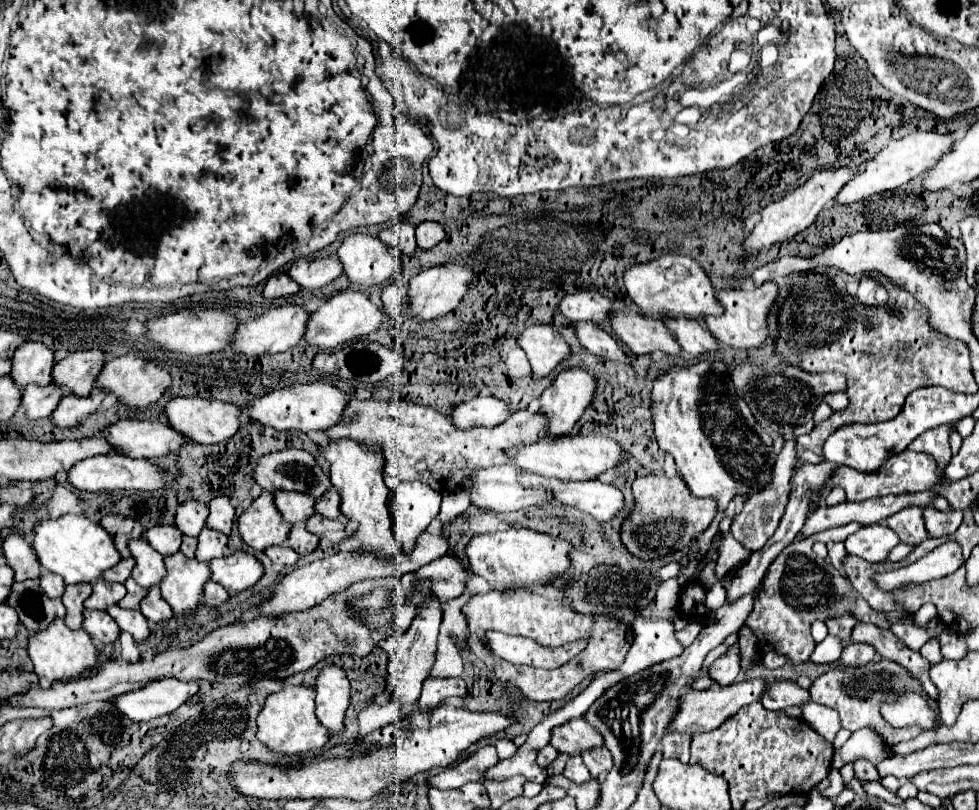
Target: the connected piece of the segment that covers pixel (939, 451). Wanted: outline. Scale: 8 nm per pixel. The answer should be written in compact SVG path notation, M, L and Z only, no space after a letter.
M939 426L925 434L921 434L913 444L909 444L909 450L925 452L935 458L939 468L945 468L951 462L951 450L949 450L949 434L951 426Z

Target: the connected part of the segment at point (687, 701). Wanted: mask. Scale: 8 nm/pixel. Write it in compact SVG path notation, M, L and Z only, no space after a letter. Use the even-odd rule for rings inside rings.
M755 678L755 680L741 680L737 684L731 684L731 688L719 688L719 686L711 686L709 690L691 690L681 698L679 704L679 712L675 716L675 720L671 722L671 730L677 732L687 732L687 734L695 734L695 732L709 732L719 728L727 718L735 716L735 712L739 708L743 708L745 704L753 704L759 702L763 698L763 692L767 690L769 680L763 678Z

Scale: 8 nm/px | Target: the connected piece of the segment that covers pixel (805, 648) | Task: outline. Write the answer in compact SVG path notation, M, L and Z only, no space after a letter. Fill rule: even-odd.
M851 522L847 526L831 528L827 532L817 532L815 536L807 536L799 542L789 544L767 568L759 592L755 592L755 608L747 618L747 626L759 640L759 654L775 652L787 656L791 664L803 664L809 660L815 644L811 636L811 622L825 620L831 616L841 616L843 612L853 612L861 622L873 622L879 628L889 628L889 624L873 612L873 608L853 590L851 582L843 578L841 572L835 572L831 564L825 564L811 550L817 540L845 540L853 534L861 524Z

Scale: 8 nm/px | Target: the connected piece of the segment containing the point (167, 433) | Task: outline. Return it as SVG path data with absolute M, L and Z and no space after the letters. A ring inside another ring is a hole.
M117 420L103 428L105 440L115 444L115 454L131 458L155 458L171 452L177 444L187 442L179 432L161 422L147 420Z

